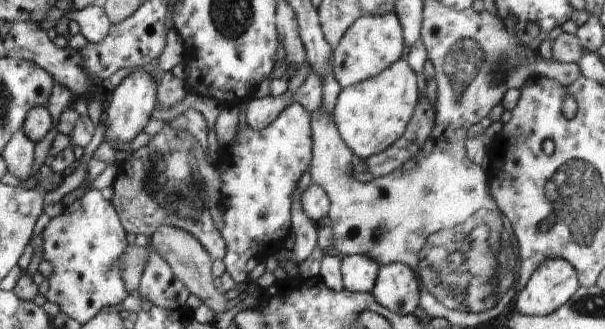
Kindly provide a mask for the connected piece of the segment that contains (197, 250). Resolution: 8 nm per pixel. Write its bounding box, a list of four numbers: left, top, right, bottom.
[150,226,229,313]

